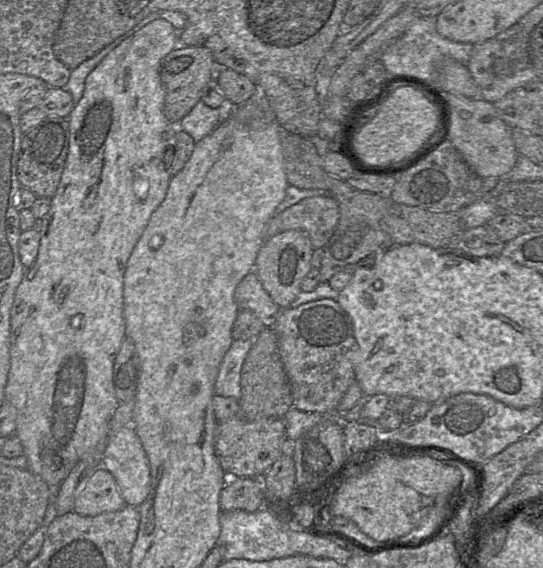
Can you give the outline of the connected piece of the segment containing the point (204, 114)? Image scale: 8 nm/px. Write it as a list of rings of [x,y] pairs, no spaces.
[[[201,100],[178,123],[177,129],[189,134],[196,142],[211,133],[225,118],[230,117],[225,108],[211,108]]]

